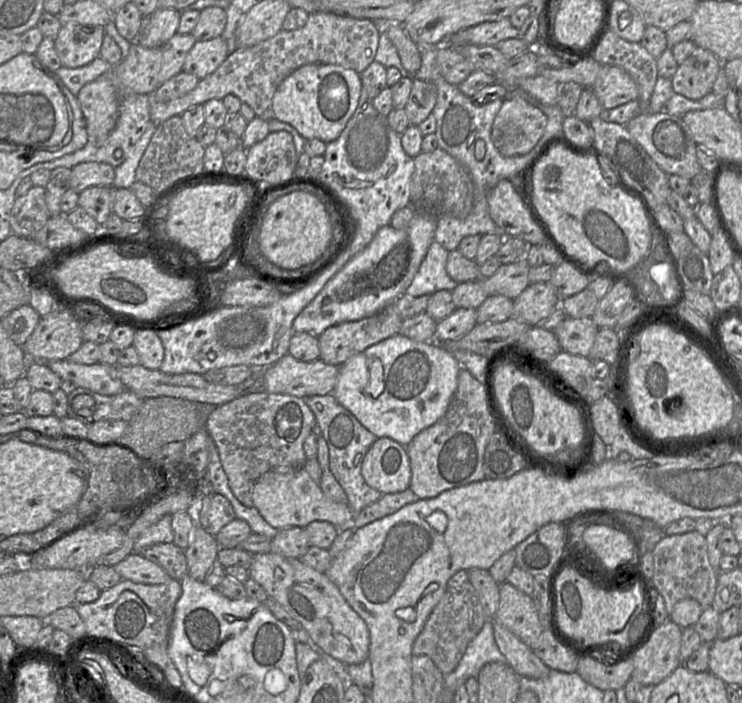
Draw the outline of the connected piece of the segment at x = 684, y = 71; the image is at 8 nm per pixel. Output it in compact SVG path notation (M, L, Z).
M696 46L691 55L677 67L671 78L674 94L698 100L711 92L722 62L711 51Z

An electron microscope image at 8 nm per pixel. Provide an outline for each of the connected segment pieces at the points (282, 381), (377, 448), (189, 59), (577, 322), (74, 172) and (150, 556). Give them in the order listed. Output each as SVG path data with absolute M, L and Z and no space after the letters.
M286 354L266 368L264 390L300 398L331 394L337 383L339 367L321 359L312 362L298 361Z
M377 438L361 466L366 484L382 495L409 489L411 467L406 446L387 438Z
M222 36L206 41L196 41L185 58L182 71L200 80L213 73L227 56L228 46Z
M566 317L553 332L563 351L588 357L598 330L591 317Z
M82 162L71 169L69 187L80 193L92 186L112 186L115 168L107 163Z
M159 543L140 553L147 560L163 568L172 579L180 581L188 574L185 551L174 543Z

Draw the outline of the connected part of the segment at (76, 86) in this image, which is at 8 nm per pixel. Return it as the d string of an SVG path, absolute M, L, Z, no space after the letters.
M99 56L91 63L82 67L66 68L61 66L55 73L67 89L76 97L85 84L94 81L102 74L108 72L112 67Z

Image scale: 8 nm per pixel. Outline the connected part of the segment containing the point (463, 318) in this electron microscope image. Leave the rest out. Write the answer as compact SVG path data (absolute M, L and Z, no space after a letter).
M457 308L448 317L437 321L434 342L447 342L464 336L477 324L475 308Z

